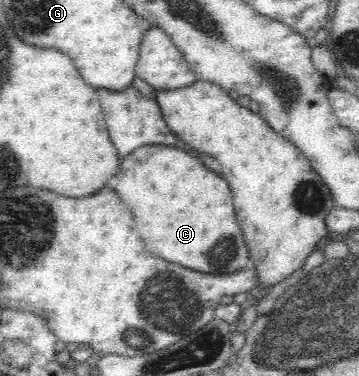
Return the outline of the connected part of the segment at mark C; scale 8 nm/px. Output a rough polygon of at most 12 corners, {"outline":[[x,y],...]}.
{"outline":[[141,146],[108,188],[152,254],[251,268],[230,186],[177,146]]}

